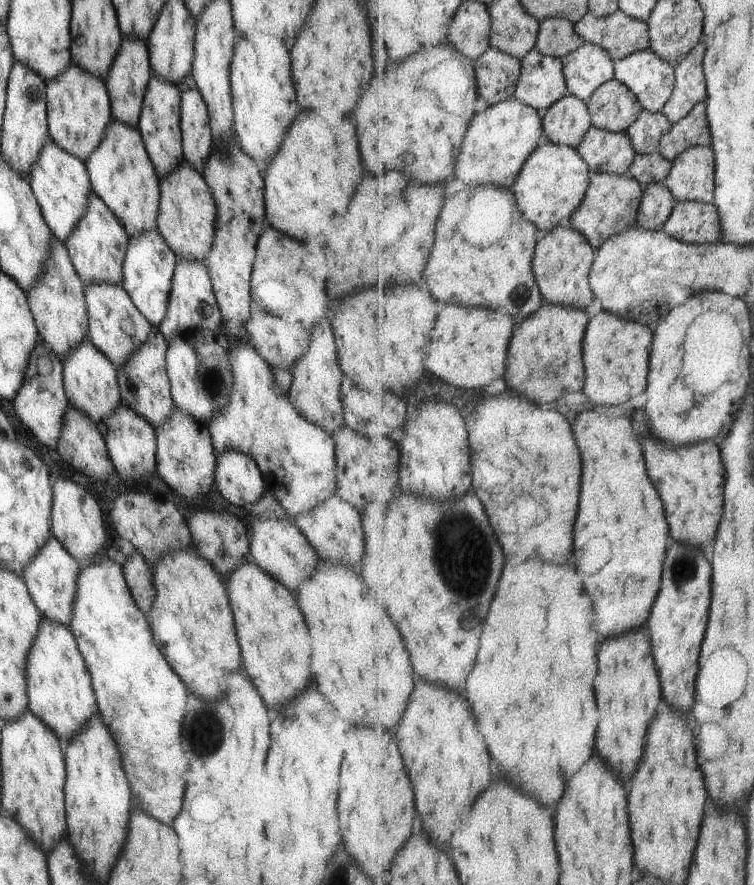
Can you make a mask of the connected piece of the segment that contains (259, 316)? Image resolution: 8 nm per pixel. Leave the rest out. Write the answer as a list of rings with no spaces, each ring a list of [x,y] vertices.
[[[251,303],[249,318],[244,327],[248,332],[248,344],[271,367],[291,370],[296,360],[308,349],[310,332],[313,327],[304,327],[299,322],[288,323],[279,317],[263,312],[255,304]]]

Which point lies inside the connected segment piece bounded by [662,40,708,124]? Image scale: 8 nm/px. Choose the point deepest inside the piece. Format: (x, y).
(691, 88)

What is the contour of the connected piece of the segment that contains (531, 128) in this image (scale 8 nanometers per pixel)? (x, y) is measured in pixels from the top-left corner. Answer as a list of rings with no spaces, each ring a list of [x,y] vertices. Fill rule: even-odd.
[[[517,98],[503,101],[476,114],[457,159],[458,178],[469,187],[499,184],[511,188],[529,156],[544,143],[542,114]]]

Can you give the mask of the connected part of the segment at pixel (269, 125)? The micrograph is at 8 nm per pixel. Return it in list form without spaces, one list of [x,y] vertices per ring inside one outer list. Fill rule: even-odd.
[[[237,34],[229,67],[230,95],[233,113],[233,134],[241,150],[254,161],[265,162],[275,156],[287,128],[299,114],[295,100],[289,52],[281,40],[265,34]]]

